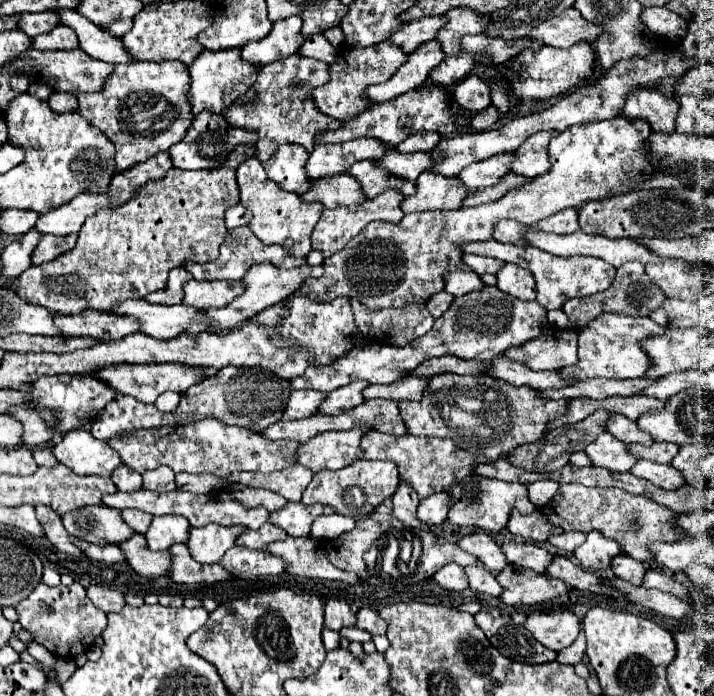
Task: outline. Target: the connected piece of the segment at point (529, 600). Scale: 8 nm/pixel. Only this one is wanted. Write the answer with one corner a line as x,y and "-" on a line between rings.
507,565
497,575
497,581
503,587
501,601
511,607
537,605
567,593
567,585
561,579
553,579
517,565

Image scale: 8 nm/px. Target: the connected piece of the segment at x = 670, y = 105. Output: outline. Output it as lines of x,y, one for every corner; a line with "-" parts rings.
635,91
629,95
623,115
627,119
645,119
653,131
673,133
679,113
677,97
667,97
659,91

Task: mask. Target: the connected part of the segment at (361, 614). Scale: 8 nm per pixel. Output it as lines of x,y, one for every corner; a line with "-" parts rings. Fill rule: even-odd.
363,607
357,611
355,627
369,631
371,635
385,635
387,633
387,623
379,617
379,613
375,609
369,609
369,607

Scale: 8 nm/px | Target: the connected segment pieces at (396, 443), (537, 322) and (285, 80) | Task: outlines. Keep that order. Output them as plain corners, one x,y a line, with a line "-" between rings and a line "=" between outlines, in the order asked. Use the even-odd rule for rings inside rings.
369,431
361,437
361,451
365,459
381,459
381,461
393,461
399,469
401,479
405,479
409,485
415,487
419,497
429,497
433,493
447,491
449,487
457,485
463,477
471,475
471,467
477,461
485,461
479,455
467,453
465,449
459,449
451,439
439,439
439,437
415,437
415,435
387,435
379,431
=
483,287
479,293
469,293
457,297
443,317
435,319
429,333
413,339
405,347
393,347
385,343
363,341
355,343
345,355
335,359
325,367
307,367
301,377
291,379
291,389
315,389
315,391
335,391
351,381
363,379
367,383
393,383
407,373
415,371
419,363
429,357
453,355
459,359
479,359
489,361
503,355
505,349
527,343
533,337
539,337
549,327
547,309
537,301
521,301
509,293
499,291
497,287
=
291,55
287,59
265,65
259,71
257,83
245,93
243,99
233,103
233,107
227,107
223,111
223,115
225,115
225,119
229,119
229,123
233,123
233,127
239,125
239,127
249,127
249,131
257,131
259,141
257,141
255,149
257,149
259,161
267,161
283,143
301,145
311,153
315,147
315,139
323,131
339,129
343,125
343,121
327,117
315,107
311,93
315,87
319,87
321,83
327,83
327,81
329,81
329,65
327,63
317,61
317,59
305,59
305,57
-
293,71
303,73
299,79
301,93
297,93
297,89
295,89
297,79
295,79

